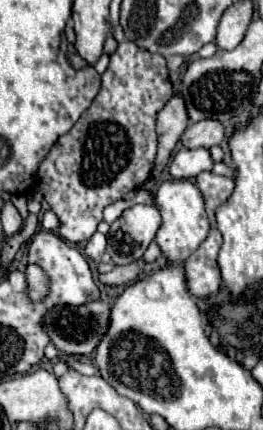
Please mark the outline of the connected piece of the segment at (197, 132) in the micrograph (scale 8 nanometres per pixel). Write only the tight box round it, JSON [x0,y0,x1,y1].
[181,120,225,148]

